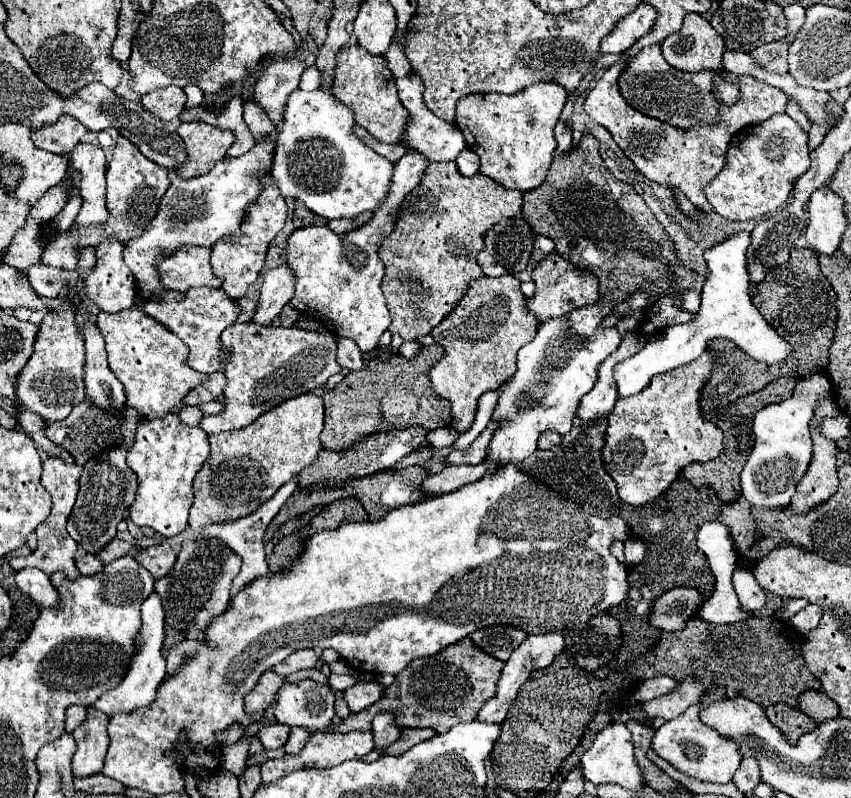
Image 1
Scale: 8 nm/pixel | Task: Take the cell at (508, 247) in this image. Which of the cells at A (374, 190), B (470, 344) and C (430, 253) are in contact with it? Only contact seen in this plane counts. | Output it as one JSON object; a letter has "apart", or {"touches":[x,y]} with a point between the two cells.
{"A":"apart","B":{"touches":[498,276]},"C":{"touches":[483,240]}}

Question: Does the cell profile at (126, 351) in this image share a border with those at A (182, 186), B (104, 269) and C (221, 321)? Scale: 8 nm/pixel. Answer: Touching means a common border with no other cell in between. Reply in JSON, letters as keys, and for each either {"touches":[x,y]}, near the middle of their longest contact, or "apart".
{"A":{"touches":[141,296]},"B":{"touches":[120,310]},"C":{"touches":[176,336]}}

